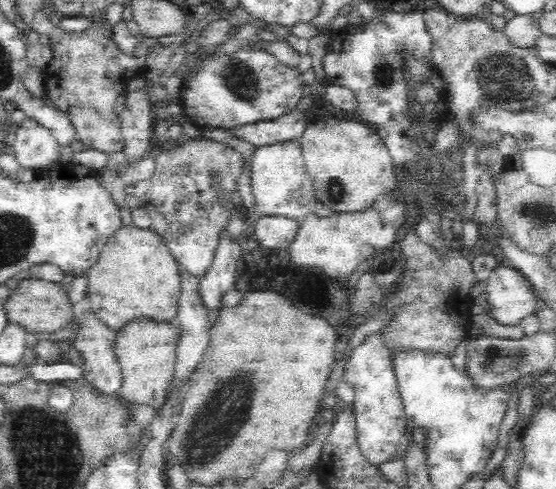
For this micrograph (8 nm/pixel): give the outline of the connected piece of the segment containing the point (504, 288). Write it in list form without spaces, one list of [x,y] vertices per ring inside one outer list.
[[[497,267],[485,285],[491,318],[500,326],[517,326],[539,309],[532,287],[511,267]]]

